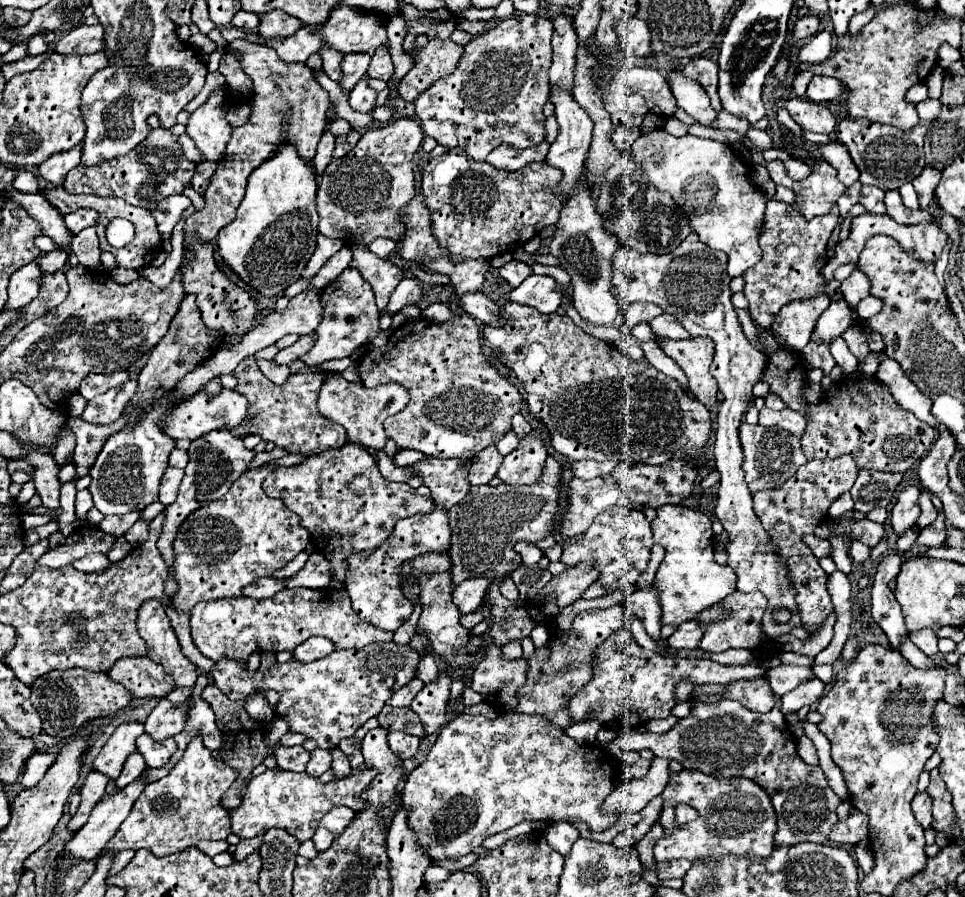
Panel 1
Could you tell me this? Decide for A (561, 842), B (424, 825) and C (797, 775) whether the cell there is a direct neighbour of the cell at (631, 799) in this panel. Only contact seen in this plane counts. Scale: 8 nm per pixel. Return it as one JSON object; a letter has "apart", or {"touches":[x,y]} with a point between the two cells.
{"A":"apart","B":{"touches":[607,797]},"C":{"touches":[661,757]}}

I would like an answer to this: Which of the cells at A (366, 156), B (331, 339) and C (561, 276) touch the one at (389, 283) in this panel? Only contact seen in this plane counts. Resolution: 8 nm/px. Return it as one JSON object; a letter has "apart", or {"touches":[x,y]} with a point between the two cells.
{"A":{"touches":[359,242]},"B":{"touches":[369,286]},"C":"apart"}

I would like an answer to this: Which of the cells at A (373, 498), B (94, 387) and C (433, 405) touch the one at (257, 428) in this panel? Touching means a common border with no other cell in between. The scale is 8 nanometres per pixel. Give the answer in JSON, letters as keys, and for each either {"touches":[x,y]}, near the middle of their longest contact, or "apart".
{"A":{"touches":[327,449]},"B":"apart","C":"apart"}

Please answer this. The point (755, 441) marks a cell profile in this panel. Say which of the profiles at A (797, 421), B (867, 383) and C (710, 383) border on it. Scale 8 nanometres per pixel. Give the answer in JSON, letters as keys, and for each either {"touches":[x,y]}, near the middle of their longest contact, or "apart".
{"A":{"touches":[780,428]},"B":{"touches":[802,450]},"C":"apart"}

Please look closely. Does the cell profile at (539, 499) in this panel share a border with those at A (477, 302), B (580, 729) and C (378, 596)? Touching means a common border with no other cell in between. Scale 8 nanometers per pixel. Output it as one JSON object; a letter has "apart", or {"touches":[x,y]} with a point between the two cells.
{"A":"apart","B":"apart","C":{"touches":[450,530]}}

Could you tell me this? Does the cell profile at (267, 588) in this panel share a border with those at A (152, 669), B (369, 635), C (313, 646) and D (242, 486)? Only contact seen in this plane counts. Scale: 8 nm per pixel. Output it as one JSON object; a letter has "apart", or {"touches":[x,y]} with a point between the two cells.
{"A":"apart","B":{"touches":[262,598]},"C":"apart","D":{"touches":[252,582]}}

